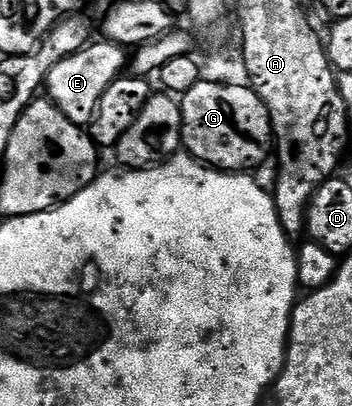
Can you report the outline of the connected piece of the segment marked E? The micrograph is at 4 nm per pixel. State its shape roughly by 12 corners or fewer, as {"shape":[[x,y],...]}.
{"shape":[[91,41],[60,60],[44,87],[72,124],[89,127],[128,54]]}

